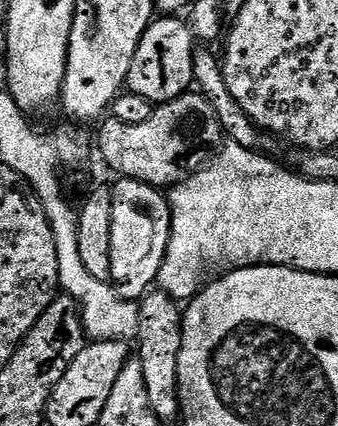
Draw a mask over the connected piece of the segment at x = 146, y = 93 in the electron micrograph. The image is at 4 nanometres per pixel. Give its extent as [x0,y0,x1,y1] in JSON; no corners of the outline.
[126,16,197,105]

